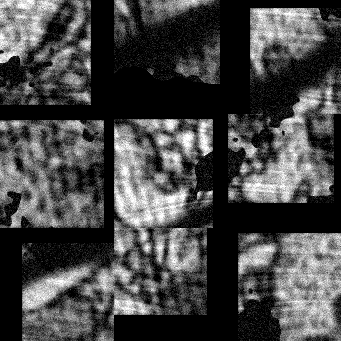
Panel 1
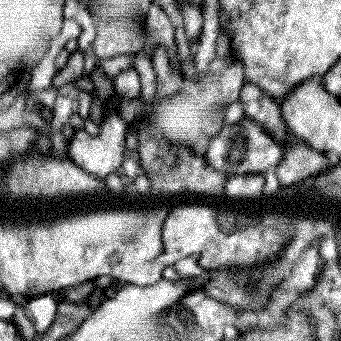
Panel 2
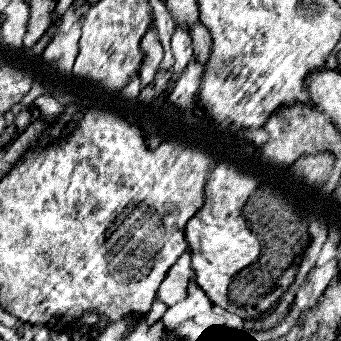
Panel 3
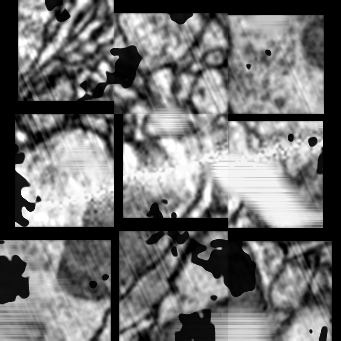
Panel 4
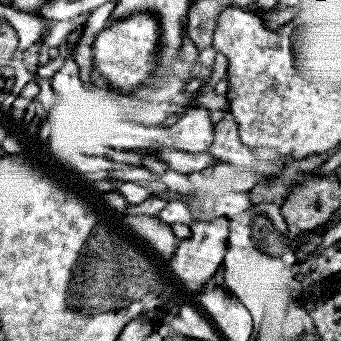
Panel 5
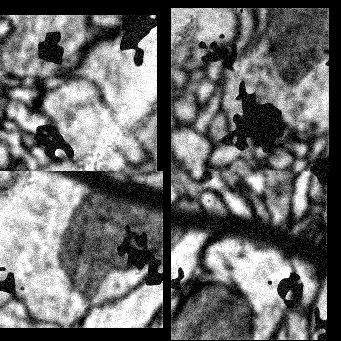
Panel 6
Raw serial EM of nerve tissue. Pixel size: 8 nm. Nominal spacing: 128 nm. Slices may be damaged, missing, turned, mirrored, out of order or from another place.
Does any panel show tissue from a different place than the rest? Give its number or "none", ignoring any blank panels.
none

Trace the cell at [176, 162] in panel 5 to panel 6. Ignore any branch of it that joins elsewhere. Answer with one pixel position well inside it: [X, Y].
[222, 157]

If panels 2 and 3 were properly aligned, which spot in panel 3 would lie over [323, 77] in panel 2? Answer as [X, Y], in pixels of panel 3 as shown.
[318, 53]

